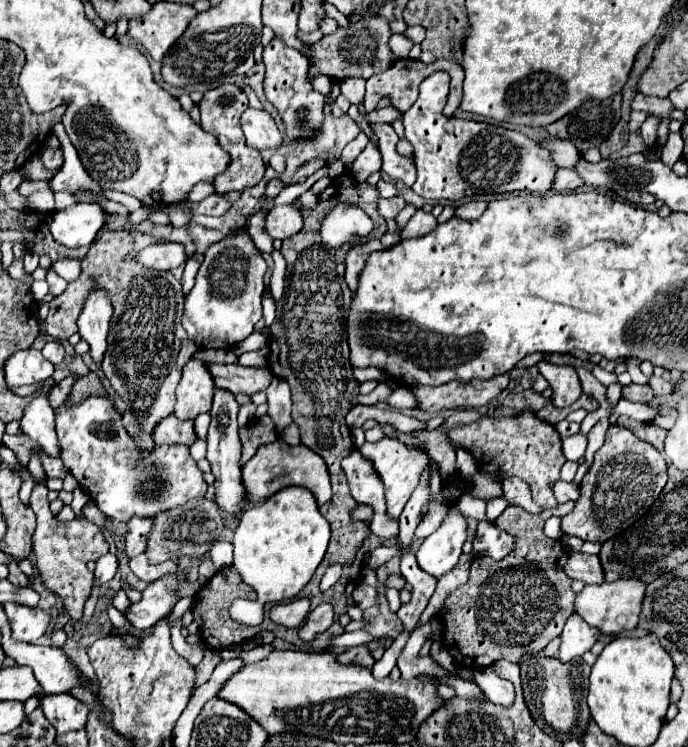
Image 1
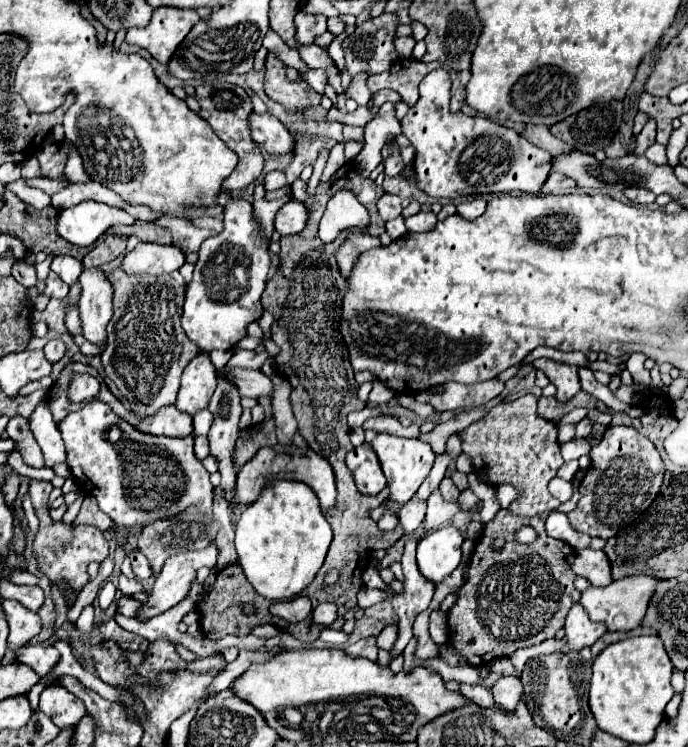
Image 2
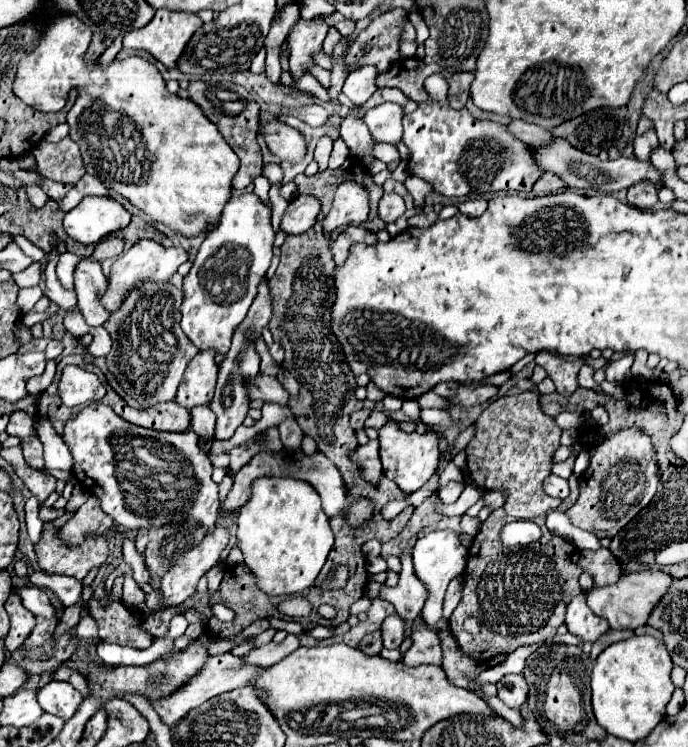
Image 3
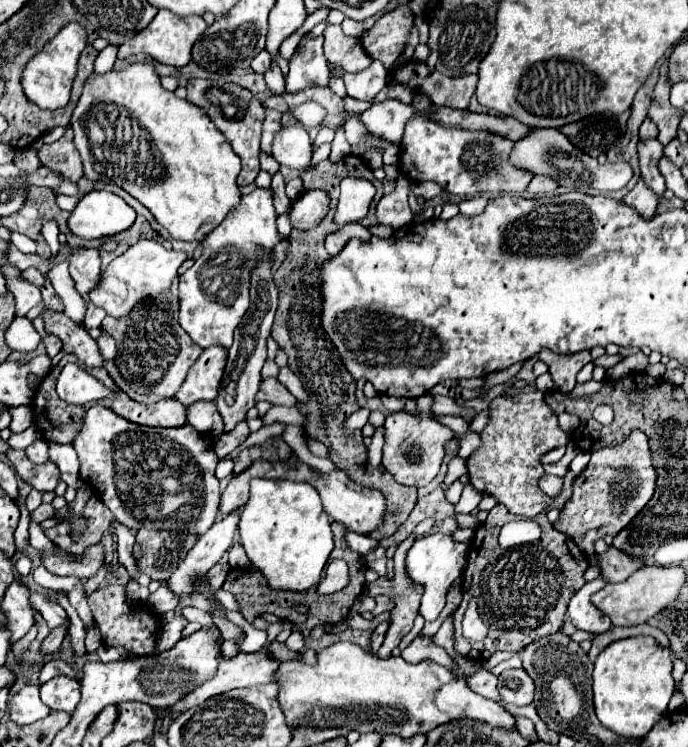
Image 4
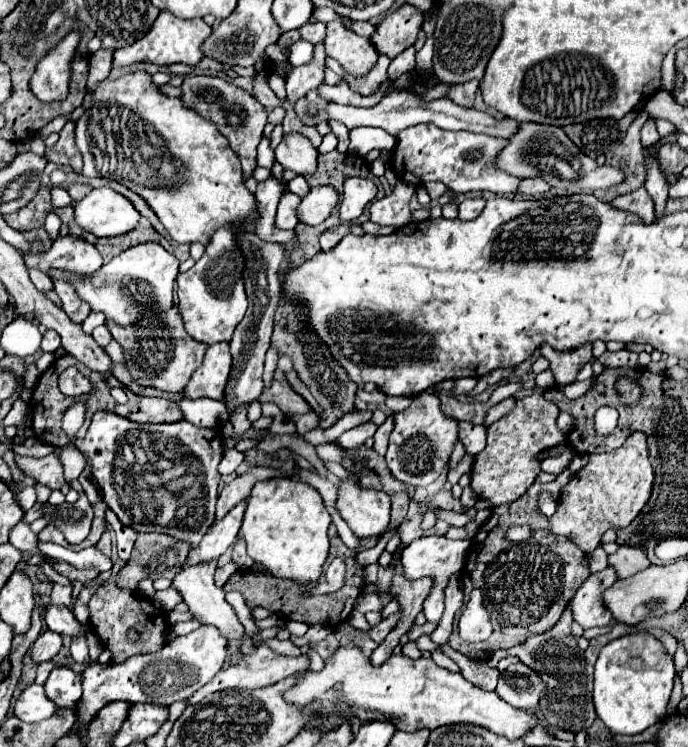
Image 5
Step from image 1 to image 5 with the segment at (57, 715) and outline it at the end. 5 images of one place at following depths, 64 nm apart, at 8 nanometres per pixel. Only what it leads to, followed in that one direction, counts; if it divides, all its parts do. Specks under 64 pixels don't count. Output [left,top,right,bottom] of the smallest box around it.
[44,666,82,708]

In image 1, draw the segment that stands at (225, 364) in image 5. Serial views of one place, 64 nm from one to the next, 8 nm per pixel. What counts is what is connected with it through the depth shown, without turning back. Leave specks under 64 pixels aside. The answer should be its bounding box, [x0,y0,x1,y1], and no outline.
[174,360,214,420]

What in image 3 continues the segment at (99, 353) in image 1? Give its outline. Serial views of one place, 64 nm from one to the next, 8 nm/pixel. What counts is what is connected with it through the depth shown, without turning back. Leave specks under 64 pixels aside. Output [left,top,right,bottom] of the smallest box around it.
[74,258,110,328]

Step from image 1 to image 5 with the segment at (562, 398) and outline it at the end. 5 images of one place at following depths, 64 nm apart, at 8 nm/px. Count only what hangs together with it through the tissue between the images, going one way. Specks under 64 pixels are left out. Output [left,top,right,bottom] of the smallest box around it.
[540,344,592,386]

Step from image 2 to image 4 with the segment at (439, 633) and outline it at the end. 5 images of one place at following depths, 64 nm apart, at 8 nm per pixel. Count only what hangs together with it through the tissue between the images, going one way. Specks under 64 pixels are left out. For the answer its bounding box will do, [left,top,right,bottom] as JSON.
[406,532,468,620]

